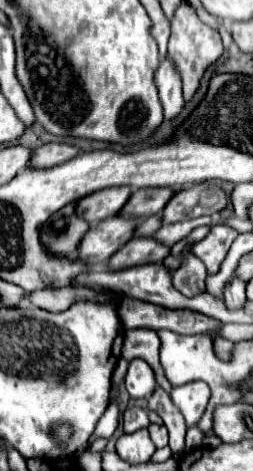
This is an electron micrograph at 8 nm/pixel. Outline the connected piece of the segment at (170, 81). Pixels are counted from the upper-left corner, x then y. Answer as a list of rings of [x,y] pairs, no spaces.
[[[168,55],[164,59],[160,59],[160,63],[156,67],[156,79],[154,81],[156,81],[156,87],[160,91],[164,117],[166,119],[176,117],[184,105],[182,81],[180,81],[180,73],[178,73],[174,61]]]

